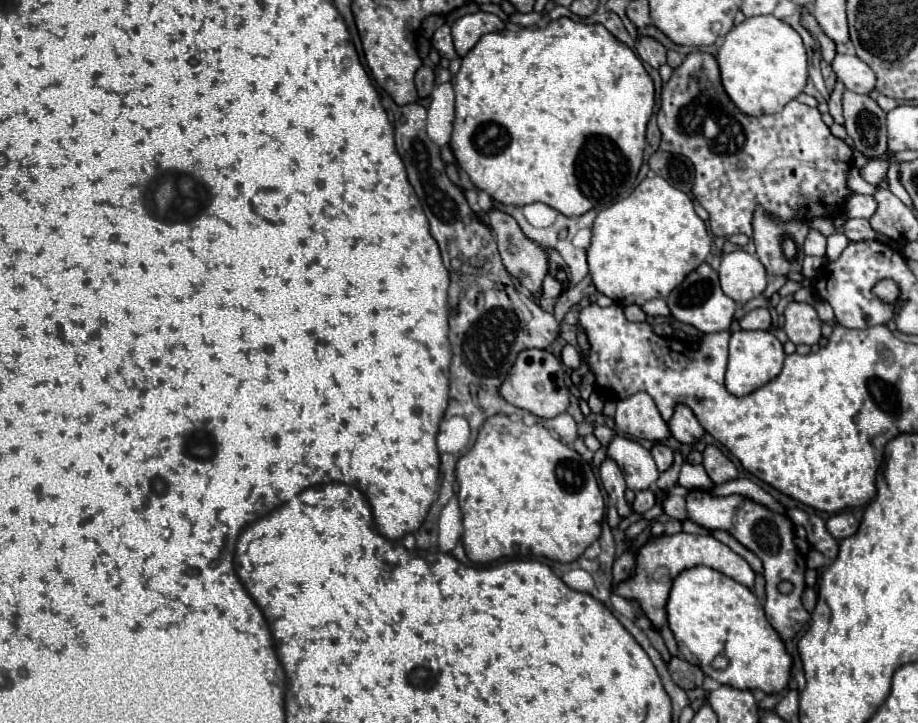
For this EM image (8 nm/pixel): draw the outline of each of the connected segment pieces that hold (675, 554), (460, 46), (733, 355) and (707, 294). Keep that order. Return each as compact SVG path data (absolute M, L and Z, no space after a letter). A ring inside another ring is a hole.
M676 533L676 535L662 535L662 537L654 537L648 539L638 551L636 551L636 567L634 567L634 575L620 581L616 587L612 587L612 593L628 599L628 601L636 601L642 609L644 615L648 615L652 627L656 631L660 631L662 625L666 625L666 601L670 595L670 585L672 581L686 569L692 569L696 565L706 565L712 567L724 575L728 575L730 579L752 587L754 585L754 571L750 569L750 565L736 555L730 547L726 547L724 543L716 541L714 537L704 537L704 535L690 535L690 533Z
M478 11L478 13L472 13L472 15L460 17L452 25L452 37L454 37L456 53L460 57L464 57L478 43L478 39L482 35L502 31L502 29L504 29L504 21L494 13Z
M734 331L730 337L730 359L728 359L728 369L726 369L726 389L732 395L748 395L774 379L782 371L784 363L784 351L782 343L772 335L770 331Z
M702 263L696 271L692 271L682 285L678 285L670 295L668 295L668 307L672 311L672 315L682 321L688 323L692 327L696 327L702 333L720 333L720 331L728 331L730 323L734 319L734 311L736 311L736 303L726 297L720 289L718 283L718 273L708 265Z

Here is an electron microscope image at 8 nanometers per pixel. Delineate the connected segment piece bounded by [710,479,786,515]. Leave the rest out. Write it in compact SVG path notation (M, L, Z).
M734 479L734 481L726 481L722 485L716 485L710 495L714 497L726 497L726 495L742 495L742 497L748 497L760 505L766 505L768 509L776 511L776 513L782 513L786 515L786 509L770 495L766 493L764 489L760 489L756 483L748 481L748 479Z

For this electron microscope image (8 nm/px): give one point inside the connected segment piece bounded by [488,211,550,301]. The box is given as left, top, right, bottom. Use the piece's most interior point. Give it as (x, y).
(525, 260)

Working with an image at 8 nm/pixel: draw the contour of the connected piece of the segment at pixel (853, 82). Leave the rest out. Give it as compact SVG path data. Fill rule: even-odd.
M838 53L836 59L832 61L832 69L834 69L836 77L840 81L844 81L848 91L868 95L876 87L874 71L864 61L860 61L856 55L848 55L848 53L840 55Z

